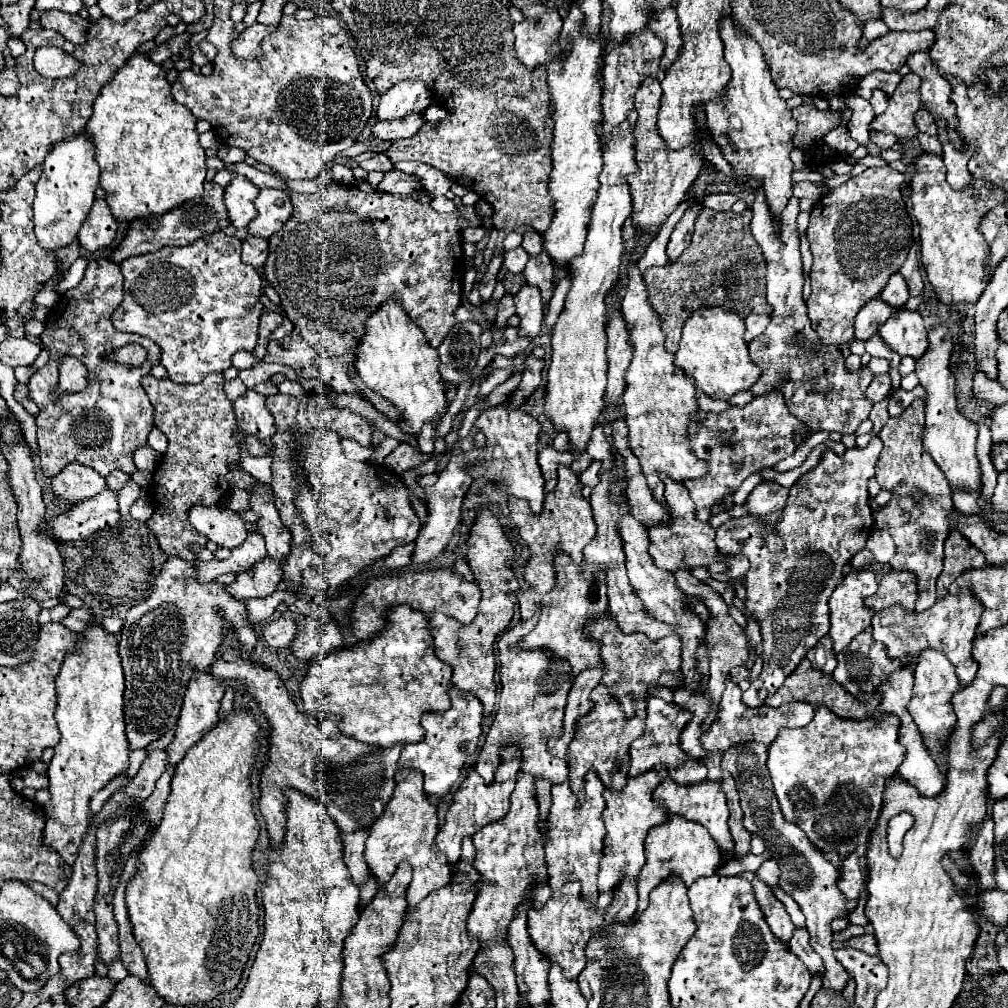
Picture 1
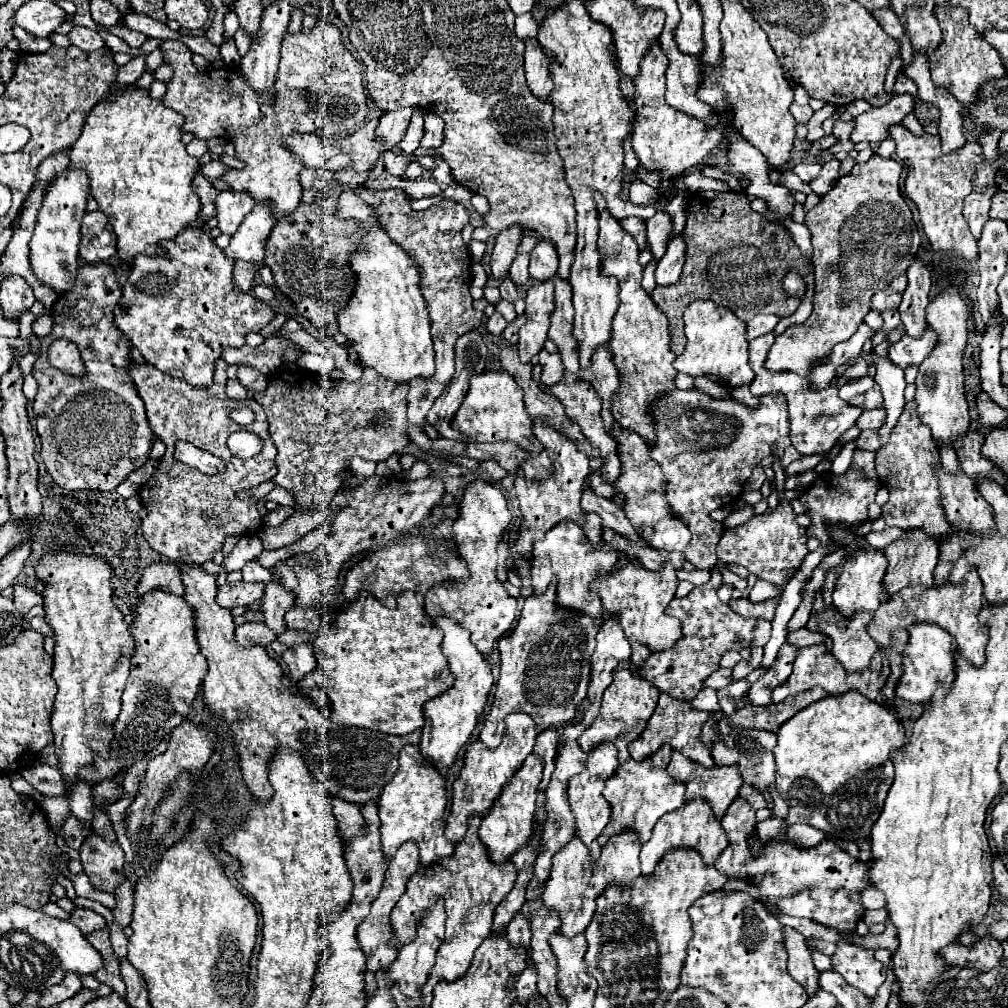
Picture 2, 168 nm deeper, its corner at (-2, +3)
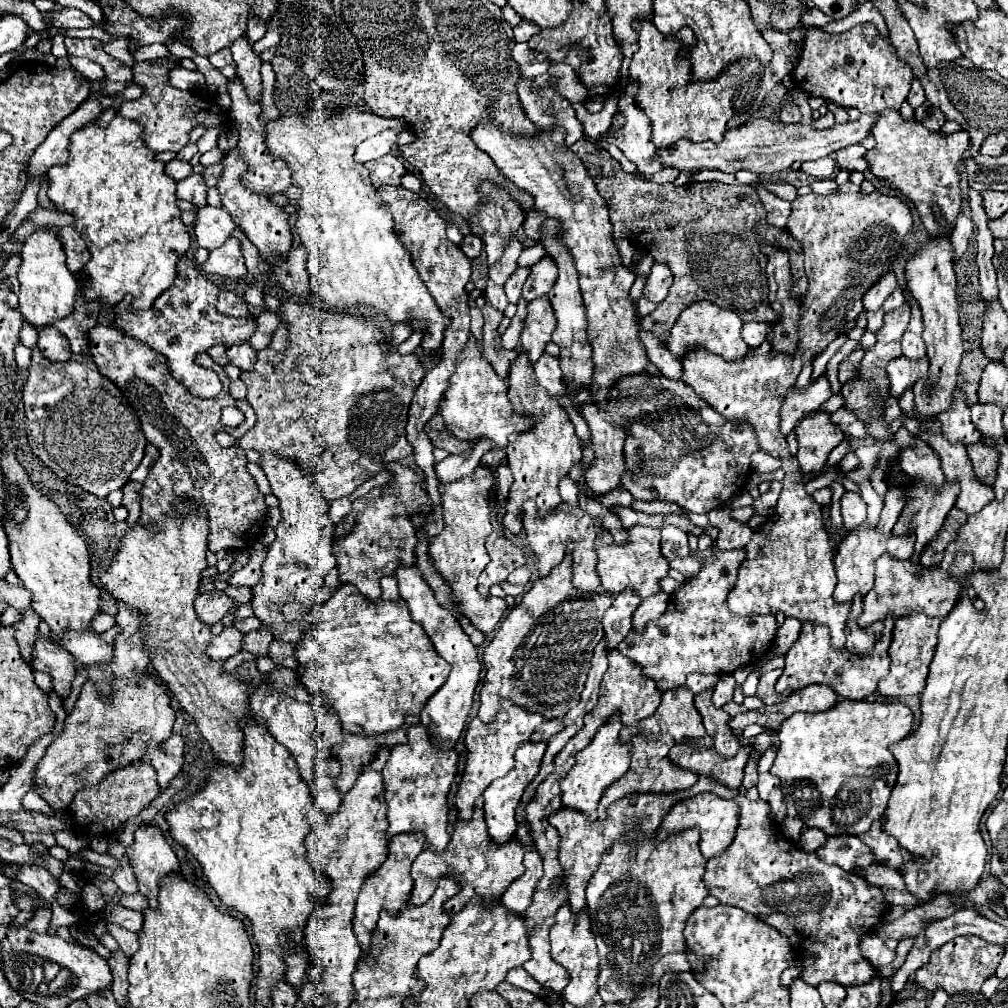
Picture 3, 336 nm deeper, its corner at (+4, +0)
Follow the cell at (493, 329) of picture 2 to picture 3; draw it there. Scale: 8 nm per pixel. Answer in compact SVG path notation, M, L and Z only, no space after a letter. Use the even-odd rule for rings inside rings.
M491 280L487 282L485 296L487 296L487 298L489 298L489 302L491 302L491 304L495 304L495 308L499 308L499 310L505 310L505 306L509 304L509 302L507 302L505 290L503 290L503 286L497 286L497 284L493 284Z

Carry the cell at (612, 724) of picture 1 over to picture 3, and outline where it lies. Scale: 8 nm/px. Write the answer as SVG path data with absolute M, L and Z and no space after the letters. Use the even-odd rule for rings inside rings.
M615 648L613 652L609 652L609 668L603 676L603 682L601 682L601 690L599 690L599 702L597 702L597 708L593 708L587 716L585 716L585 726L581 732L577 732L567 744L565 748L555 756L555 768L553 772L545 778L545 782L537 788L537 800L545 800L547 804L561 808L561 792L559 792L559 782L567 776L567 772L573 768L575 764L575 754L581 752L589 742L591 738L595 736L595 732L607 722L607 718L615 712L621 714L621 722L623 726L629 726L629 724L637 724L639 720L651 716L657 706L661 702L661 690L655 686L655 682L651 678L647 678L643 674L643 668L639 664L633 664L633 660L629 660L627 656L621 656L621 652Z

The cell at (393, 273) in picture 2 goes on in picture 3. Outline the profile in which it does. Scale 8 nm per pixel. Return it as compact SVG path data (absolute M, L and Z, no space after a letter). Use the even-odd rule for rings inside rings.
M307 86L307 92L297 96L297 104L289 104L283 110L283 116L271 120L267 124L267 152L285 160L293 172L291 180L299 186L301 196L297 200L297 222L295 232L301 244L307 248L307 274L311 288L319 294L319 298L335 312L365 312L377 310L385 312L393 322L411 320L415 330L423 330L425 338L421 342L423 348L437 350L443 342L443 332L449 326L449 318L437 310L435 298L427 292L419 274L411 264L409 252L403 248L401 240L393 228L393 216L383 200L377 196L377 188L371 184L367 168L363 164L353 162L355 148L369 136L379 134L383 130L395 129L397 133L409 130L409 126L399 118L381 118L371 112L353 112L353 108L339 96L331 96L325 92L315 92Z

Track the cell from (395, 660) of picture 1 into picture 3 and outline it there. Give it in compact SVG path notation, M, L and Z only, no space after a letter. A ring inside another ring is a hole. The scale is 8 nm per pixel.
M383 576L381 590L383 592L377 600L369 600L353 584L339 586L325 604L307 612L305 622L309 628L303 630L303 638L295 648L295 656L301 662L297 676L311 692L327 700L327 704L339 712L343 730L347 734L375 736L397 730L407 714L421 712L427 698L431 698L445 684L451 672L449 664L435 652L421 624L413 622L409 616L409 608L399 596L397 578Z

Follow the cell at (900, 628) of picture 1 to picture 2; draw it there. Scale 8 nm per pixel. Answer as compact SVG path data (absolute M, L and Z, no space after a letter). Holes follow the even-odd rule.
M971 569L971 573L959 585L951 585L951 583L945 583L941 587L917 585L917 587L905 587L897 591L895 595L889 597L887 603L879 605L879 609L873 613L869 635L875 637L875 641L881 643L883 647L891 647L891 633L897 627L897 623L927 621L951 633L951 637L957 643L957 653L965 657L971 665L981 667L985 663L985 645L987 645L987 631L977 621L981 607L983 607L983 585L977 571Z

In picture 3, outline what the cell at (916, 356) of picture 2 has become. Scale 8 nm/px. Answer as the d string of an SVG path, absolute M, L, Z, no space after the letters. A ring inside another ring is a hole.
M905 356L891 360L887 366L887 376L891 382L891 394L897 398L907 388L913 388L913 384L921 378L925 378L929 372L929 360L909 360Z

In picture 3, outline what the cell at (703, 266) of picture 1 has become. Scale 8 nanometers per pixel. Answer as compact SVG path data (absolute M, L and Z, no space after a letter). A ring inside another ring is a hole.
M585 138L573 144L571 150L581 158L597 192L609 206L613 238L627 238L639 252L645 248L655 262L667 264L673 272L675 280L669 296L641 322L645 330L655 332L663 342L679 312L697 300L733 308L743 322L773 322L773 318L777 318L777 312L767 300L767 258L759 252L757 238L767 238L789 250L795 284L793 292L797 296L805 294L807 276L803 272L801 244L787 230L767 224L767 210L751 186L729 186L723 182L689 182L681 186L653 184L623 172L617 160L607 152L599 152L595 144Z

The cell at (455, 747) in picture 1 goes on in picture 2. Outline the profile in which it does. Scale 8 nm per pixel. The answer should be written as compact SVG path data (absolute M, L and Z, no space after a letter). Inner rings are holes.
M437 619L435 625L441 627L445 633L441 649L449 661L449 669L455 677L455 683L449 691L445 691L443 695L439 695L439 697L435 697L423 705L425 725L423 725L419 749L421 749L421 755L425 759L429 759L429 763L435 769L445 771L455 763L457 753L469 741L471 733L475 731L479 717L483 715L483 709L487 705L487 697L489 697L489 691L493 685L493 675L491 675L491 669L489 669L485 657L469 641L467 629L459 627L451 619Z

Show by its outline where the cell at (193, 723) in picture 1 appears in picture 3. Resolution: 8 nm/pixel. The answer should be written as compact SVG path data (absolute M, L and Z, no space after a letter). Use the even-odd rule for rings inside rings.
M139 828L135 832L135 842L127 850L131 858L131 868L139 882L139 892L149 900L155 910L159 896L159 882L171 872L179 870L179 860L163 836L155 828Z

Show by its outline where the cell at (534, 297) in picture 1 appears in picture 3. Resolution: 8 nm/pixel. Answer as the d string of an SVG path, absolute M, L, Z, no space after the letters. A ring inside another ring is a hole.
M547 296L529 302L529 314L521 332L521 344L523 352L529 354L529 360L533 364L539 360L539 356L545 352L545 346L551 342L555 324L557 320Z

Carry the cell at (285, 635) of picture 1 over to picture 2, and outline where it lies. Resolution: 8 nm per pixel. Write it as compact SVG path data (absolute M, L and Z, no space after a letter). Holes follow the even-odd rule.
M249 621L249 623L245 623L245 625L241 625L241 627L237 627L237 631L235 631L235 635L237 635L237 641L241 643L241 645L271 645L275 639L277 639L277 635L275 635L275 631L271 631L271 629L267 629L267 625L261 621L261 623L257 623L257 621Z

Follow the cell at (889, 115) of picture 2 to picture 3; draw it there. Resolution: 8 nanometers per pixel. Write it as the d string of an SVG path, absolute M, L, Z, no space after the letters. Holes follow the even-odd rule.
M861 114L859 120L847 122L847 124L833 124L827 130L815 130L805 128L801 124L785 126L781 122L771 120L753 120L739 128L733 128L725 132L721 142L691 142L691 140L679 140L677 144L669 144L669 148L657 148L657 160L665 168L677 168L677 170L701 170L701 168L717 168L721 172L739 172L749 170L755 174L773 174L788 169L793 162L814 161L824 158L836 152L839 148L845 148L849 144L859 144L873 126L873 120L877 114Z

